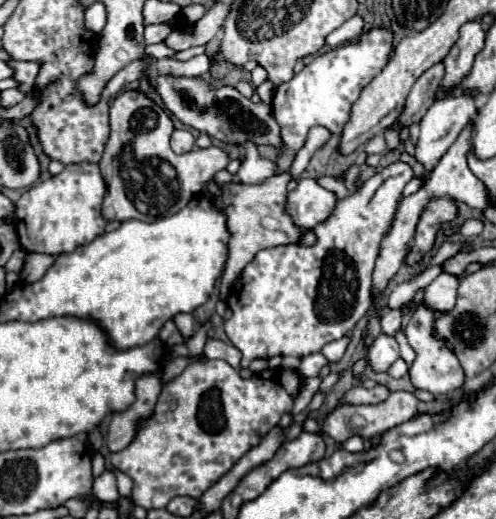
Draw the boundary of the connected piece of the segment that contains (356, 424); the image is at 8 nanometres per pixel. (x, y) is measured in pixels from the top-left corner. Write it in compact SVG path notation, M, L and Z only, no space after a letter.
M397 391L397 393L389 393L389 397L377 405L341 405L337 407L333 413L329 413L323 421L323 431L333 437L335 441L343 443L347 437L351 435L361 435L361 437L379 437L381 433L385 433L387 429L411 419L417 413L441 413L451 405L451 401L431 401L431 403L423 403L419 401L413 393L409 391Z

